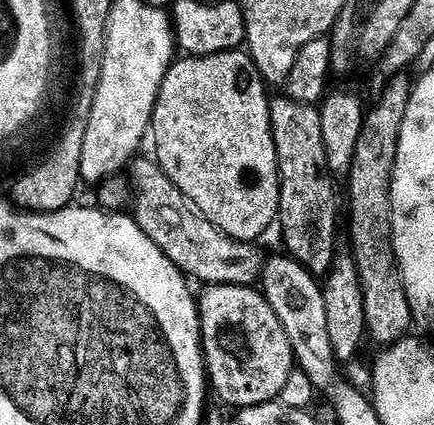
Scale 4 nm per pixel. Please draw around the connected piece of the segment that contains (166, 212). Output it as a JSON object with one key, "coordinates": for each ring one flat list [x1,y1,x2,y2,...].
{"coordinates":[[132,159,129,164,133,182,133,215,136,222,153,238,156,246,170,258,192,281,200,280,200,285,245,284,254,285,262,277,265,256,255,249,254,243,235,240,219,231,179,187,171,181,154,159]]}

